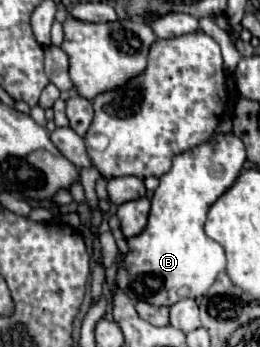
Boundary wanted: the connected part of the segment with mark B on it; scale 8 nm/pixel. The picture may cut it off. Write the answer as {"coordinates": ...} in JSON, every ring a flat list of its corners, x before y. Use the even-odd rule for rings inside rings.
{"coordinates":[[234,134,212,136,208,142,174,158,172,168,160,178,160,186,152,194,152,210,146,228,142,230,142,234,128,238,128,254,124,258,124,266,120,266,116,272,118,290,122,290,132,302,144,300,152,306,172,306,180,298,200,298,202,294,208,294,216,276,226,268,226,256,224,248,204,232,206,214,208,208,234,184,234,180,242,172,244,160,244,144]]}

